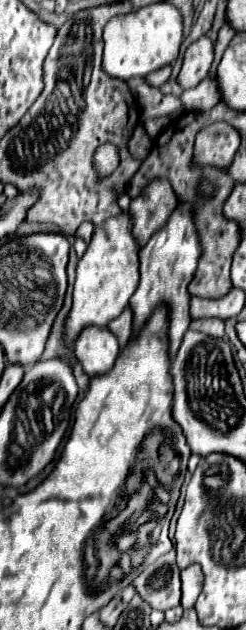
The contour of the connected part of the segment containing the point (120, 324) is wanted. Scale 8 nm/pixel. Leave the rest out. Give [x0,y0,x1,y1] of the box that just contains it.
[109,308,133,348]

